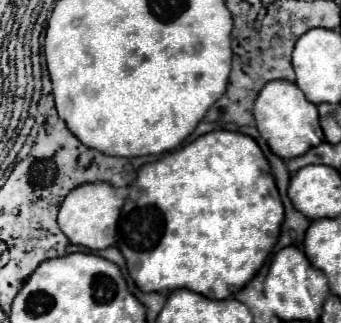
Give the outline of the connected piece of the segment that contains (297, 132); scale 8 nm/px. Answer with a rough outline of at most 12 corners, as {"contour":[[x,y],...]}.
{"contour":[[268,82],[254,104],[282,160],[324,142],[318,106],[294,82]]}

